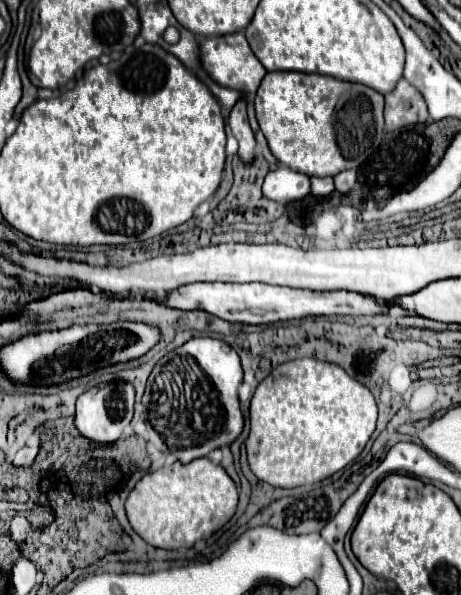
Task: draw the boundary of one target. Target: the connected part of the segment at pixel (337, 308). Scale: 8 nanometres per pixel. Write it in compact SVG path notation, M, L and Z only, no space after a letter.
M191 283L153 299L175 309L203 309L225 321L251 325L301 319L309 315L383 315L391 311L391 307L387 307L387 301L379 301L371 295L355 295L353 291L303 291L291 287L273 287L265 283Z

